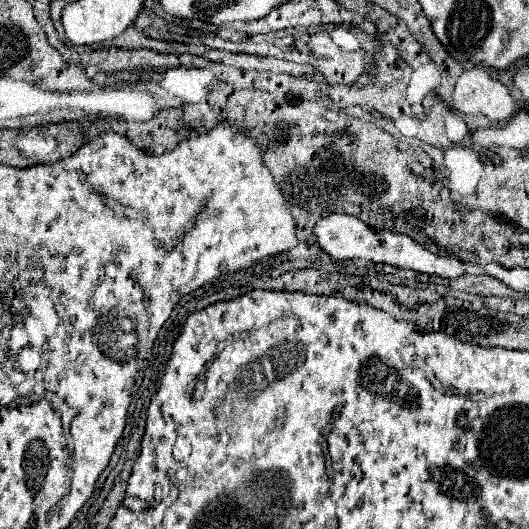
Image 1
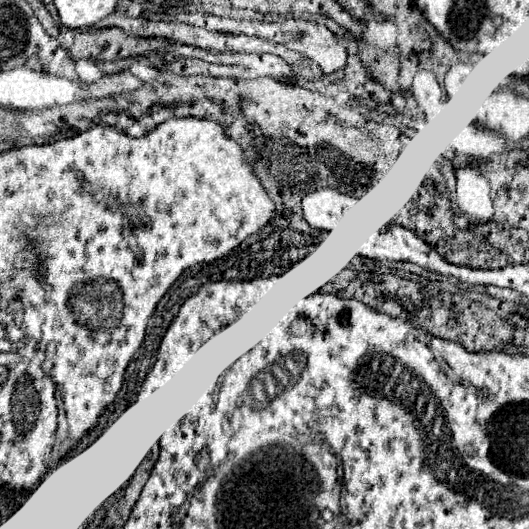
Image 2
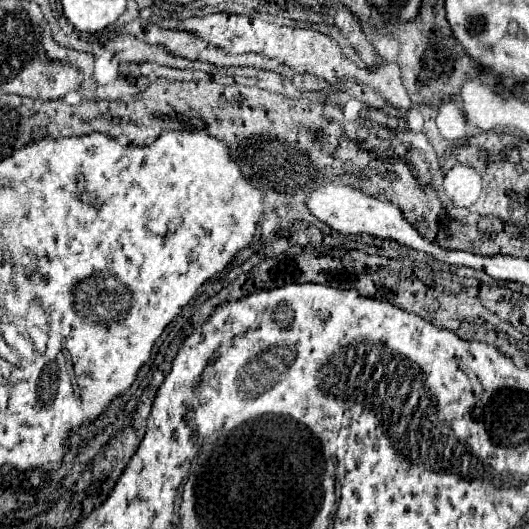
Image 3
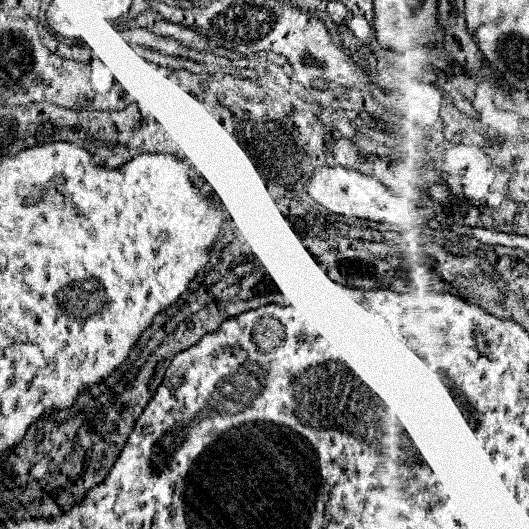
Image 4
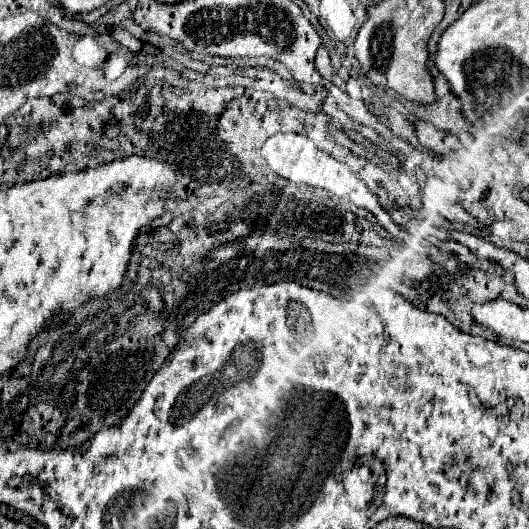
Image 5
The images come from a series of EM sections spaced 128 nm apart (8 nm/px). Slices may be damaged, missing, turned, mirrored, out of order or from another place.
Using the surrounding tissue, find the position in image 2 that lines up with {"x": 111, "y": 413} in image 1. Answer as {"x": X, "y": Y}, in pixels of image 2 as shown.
{"x": 96, "y": 398}

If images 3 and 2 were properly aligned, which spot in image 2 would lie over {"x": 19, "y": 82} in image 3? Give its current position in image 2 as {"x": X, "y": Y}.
{"x": 11, "y": 74}

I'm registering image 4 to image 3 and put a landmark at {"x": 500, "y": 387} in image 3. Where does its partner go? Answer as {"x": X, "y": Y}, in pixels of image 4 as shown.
{"x": 522, "y": 362}

